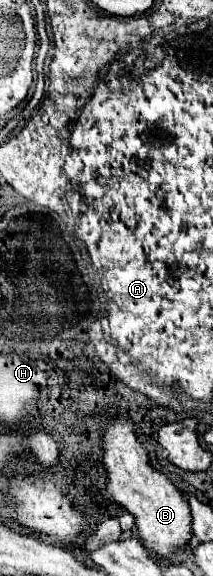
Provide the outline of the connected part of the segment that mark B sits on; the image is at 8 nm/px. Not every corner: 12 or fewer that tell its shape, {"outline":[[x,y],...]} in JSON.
{"outline":[[133,424],[103,426],[107,492],[161,556],[191,538],[189,504]]}

